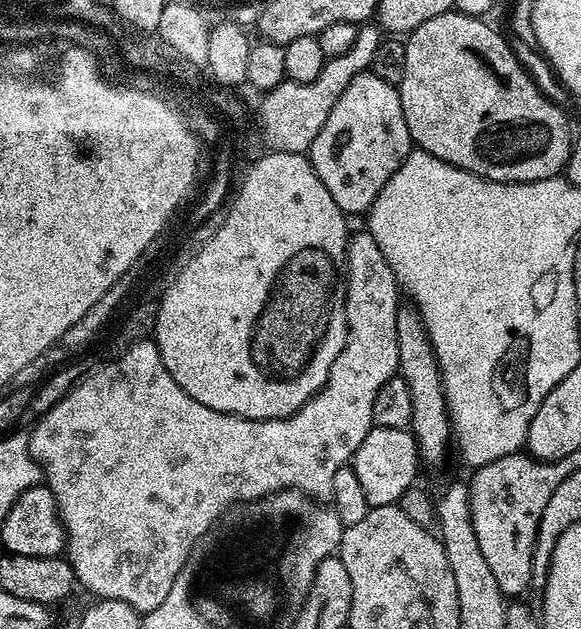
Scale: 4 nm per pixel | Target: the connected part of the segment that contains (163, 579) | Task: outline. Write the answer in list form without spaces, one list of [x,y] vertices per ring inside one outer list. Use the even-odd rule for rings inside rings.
[[[366,229],[354,232],[347,240],[347,344],[345,349],[333,361],[333,369],[329,369],[329,377],[326,385],[312,397],[305,405],[301,405],[298,411],[294,411],[284,419],[246,419],[236,415],[226,415],[217,409],[209,409],[209,405],[201,405],[201,401],[193,401],[173,377],[169,377],[169,369],[161,361],[161,353],[155,348],[150,338],[143,338],[138,342],[132,342],[122,352],[120,359],[104,365],[100,371],[84,374],[83,378],[75,384],[75,388],[49,413],[45,413],[39,419],[34,420],[32,431],[29,431],[27,447],[35,462],[39,465],[45,486],[51,490],[57,501],[59,519],[63,522],[63,529],[67,533],[67,546],[65,558],[75,571],[76,580],[83,583],[92,591],[92,596],[100,599],[116,599],[125,601],[133,610],[146,613],[157,609],[165,597],[169,597],[169,589],[173,589],[173,581],[177,580],[177,573],[181,572],[186,559],[193,550],[195,543],[204,534],[219,523],[221,516],[232,505],[247,505],[252,501],[265,498],[267,495],[276,494],[279,491],[300,491],[316,501],[327,501],[331,498],[333,489],[333,476],[337,469],[350,464],[355,450],[365,441],[365,437],[371,432],[373,417],[373,401],[377,397],[377,389],[385,385],[399,370],[399,358],[397,357],[397,313],[401,306],[401,288],[395,281],[393,269],[385,261],[385,253],[381,253],[381,247]]]

